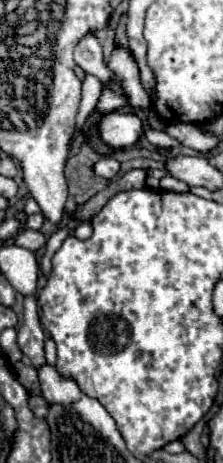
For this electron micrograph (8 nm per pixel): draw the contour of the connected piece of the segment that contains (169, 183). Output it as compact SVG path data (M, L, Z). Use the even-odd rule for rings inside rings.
M162 177L160 179L160 189L162 191L172 191L172 193L186 193L190 187L176 177Z

